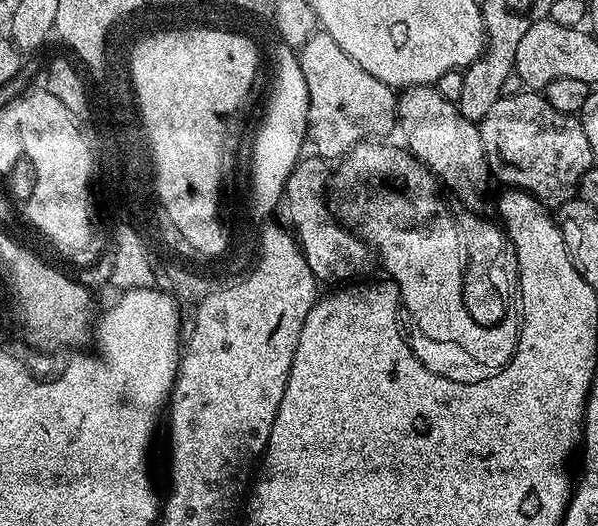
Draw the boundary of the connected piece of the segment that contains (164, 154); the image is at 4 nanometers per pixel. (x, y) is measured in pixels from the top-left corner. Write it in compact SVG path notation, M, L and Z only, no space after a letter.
M233 28L220 33L164 34L151 41L141 40L136 46L135 82L138 82L143 114L150 127L159 167L153 175L154 197L168 213L173 227L189 242L192 251L215 258L227 246L227 234L219 223L219 185L223 182L223 149L227 146L223 139L227 134L223 118L229 117L246 100L259 70L259 50L253 39L238 34Z

